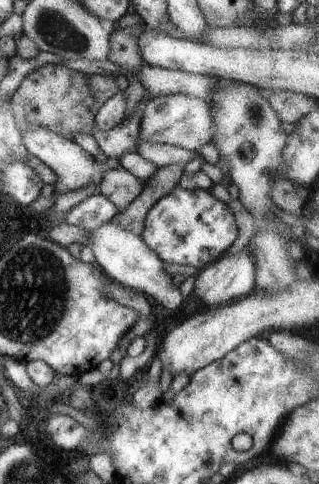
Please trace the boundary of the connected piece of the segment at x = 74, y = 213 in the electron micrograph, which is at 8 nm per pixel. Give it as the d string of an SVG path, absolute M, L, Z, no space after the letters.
M91 195L71 208L64 222L90 232L110 222L118 212L116 204L105 195Z

